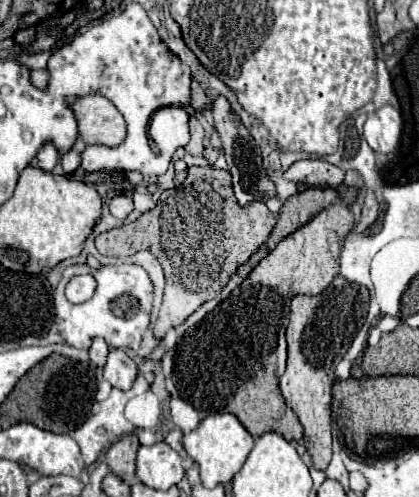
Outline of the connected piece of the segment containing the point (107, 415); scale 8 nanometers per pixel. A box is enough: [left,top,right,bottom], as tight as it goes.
[73,375,149,467]

